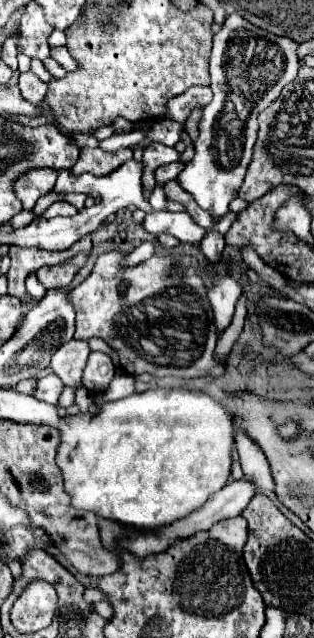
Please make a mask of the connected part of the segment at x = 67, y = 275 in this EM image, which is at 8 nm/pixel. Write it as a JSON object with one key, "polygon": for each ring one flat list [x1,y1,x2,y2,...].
{"polygon":[[77,255,75,259,71,259,67,265,61,267,41,267,37,271,37,279,41,281,41,285,45,289,59,289,59,287,67,287,73,283,75,273,85,265,87,257,85,255]]}

